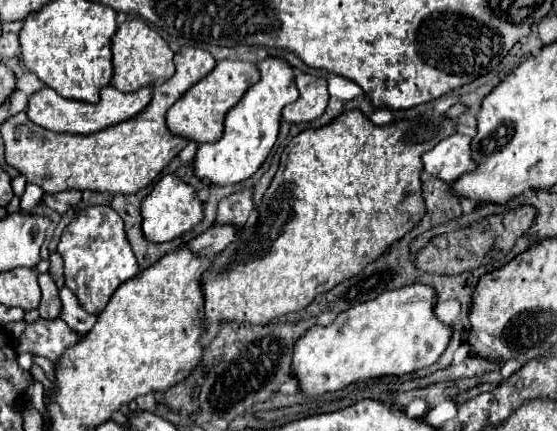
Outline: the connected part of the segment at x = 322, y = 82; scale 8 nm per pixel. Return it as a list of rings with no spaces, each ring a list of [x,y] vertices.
[[[300,73],[296,77],[296,87],[300,91],[300,97],[298,101],[282,109],[282,119],[288,123],[304,123],[318,119],[324,113],[330,99],[326,79],[310,73]]]

